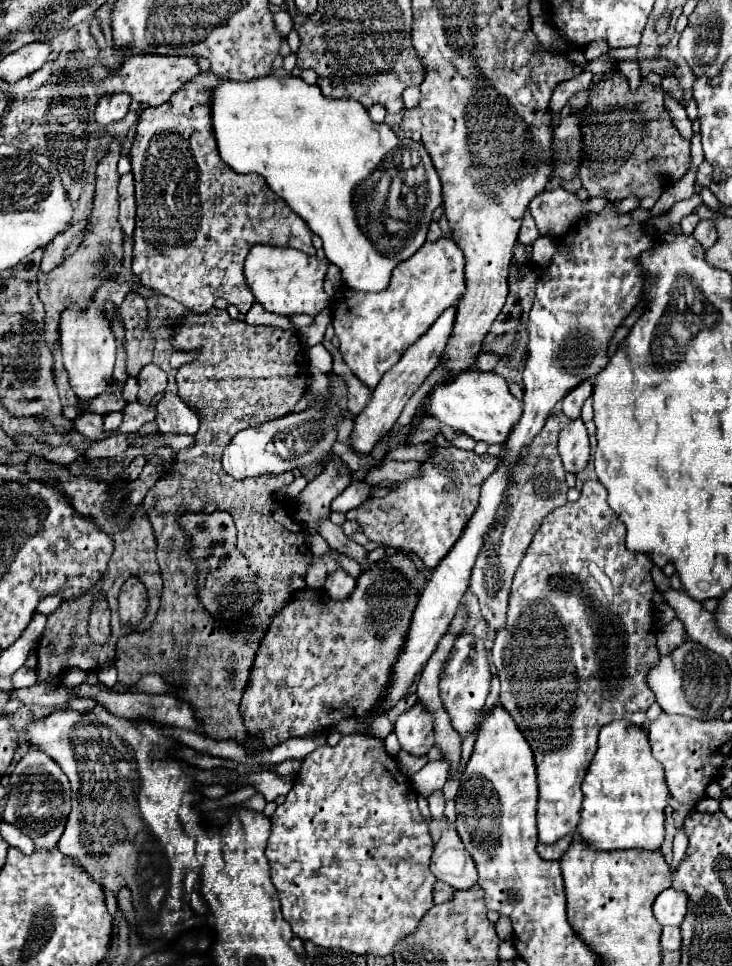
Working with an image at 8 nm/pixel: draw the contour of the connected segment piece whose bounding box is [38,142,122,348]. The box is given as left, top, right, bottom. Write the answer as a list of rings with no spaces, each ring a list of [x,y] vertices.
[[[112,142],[108,154],[102,158],[102,162],[96,168],[96,196],[94,196],[94,208],[92,216],[86,224],[84,238],[78,246],[78,250],[68,256],[58,268],[52,272],[38,274],[38,284],[40,284],[40,300],[46,308],[46,338],[52,344],[58,340],[58,318],[60,318],[60,308],[64,308],[64,300],[72,296],[72,300],[88,300],[92,292],[104,282],[114,278],[120,272],[120,260],[122,260],[122,230],[118,224],[118,180],[120,174],[116,170],[116,162],[120,158],[120,142]]]

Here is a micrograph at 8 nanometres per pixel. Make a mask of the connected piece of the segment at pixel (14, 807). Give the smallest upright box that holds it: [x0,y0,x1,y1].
[2,748,70,850]

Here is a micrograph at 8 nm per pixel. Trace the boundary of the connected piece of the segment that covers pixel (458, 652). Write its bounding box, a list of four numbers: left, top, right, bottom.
[440,632,492,738]

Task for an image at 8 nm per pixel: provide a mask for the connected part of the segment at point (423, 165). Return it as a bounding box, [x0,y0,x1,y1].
[210,76,442,292]

